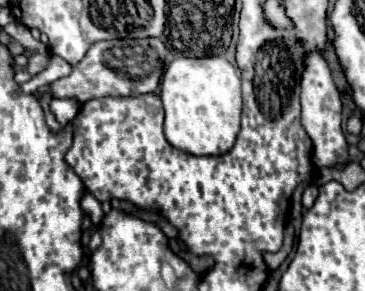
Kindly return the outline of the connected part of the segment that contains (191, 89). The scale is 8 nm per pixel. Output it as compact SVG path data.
M177 56L175 60L171 60L165 66L161 78L161 100L165 108L165 136L175 148L195 156L219 156L225 154L235 144L243 107L241 72L231 62L227 62L225 56L207 56L207 58Z

